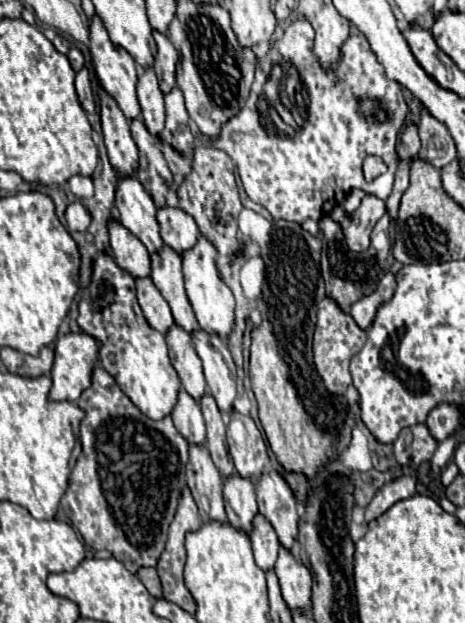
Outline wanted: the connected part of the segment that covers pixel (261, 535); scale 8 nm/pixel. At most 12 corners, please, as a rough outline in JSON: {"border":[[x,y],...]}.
{"border":[[264,516],[254,518],[252,550],[256,564],[274,568],[280,542]]}

